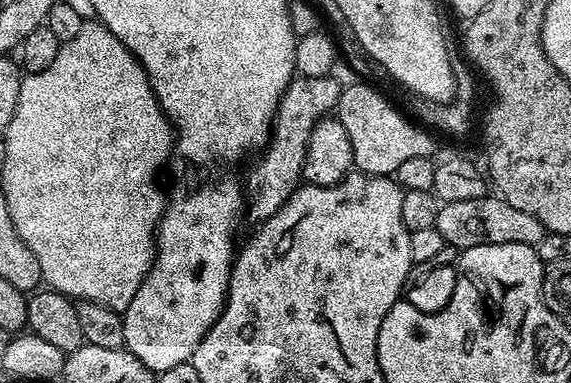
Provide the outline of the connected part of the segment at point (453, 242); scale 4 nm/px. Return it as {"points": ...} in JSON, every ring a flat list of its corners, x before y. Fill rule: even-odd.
{"points":[[500,196,446,202,441,207,436,227,446,247,454,246,457,252,479,248,479,244,527,244,537,247,547,233,545,226,539,224,535,216,519,212,519,208,511,208,511,204,507,204]]}

